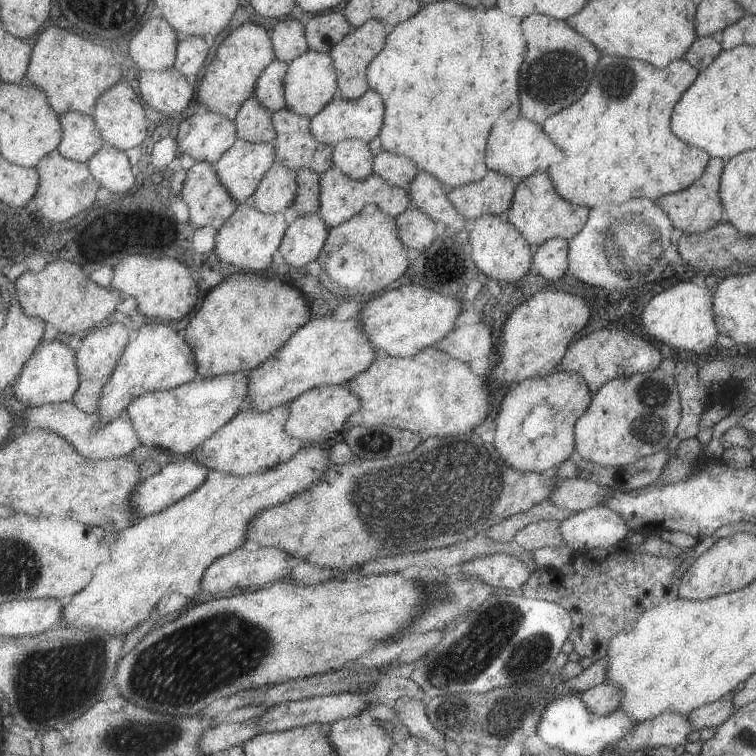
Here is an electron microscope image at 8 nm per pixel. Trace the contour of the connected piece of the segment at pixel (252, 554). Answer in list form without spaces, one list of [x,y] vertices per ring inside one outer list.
[[[244,547],[239,548],[231,554],[215,560],[205,573],[202,582],[203,590],[219,594],[236,588],[241,590],[251,588],[251,586],[260,586],[261,588],[270,586],[274,582],[289,578],[291,570],[297,562],[298,560],[294,556],[281,548],[260,547],[256,551],[249,551]]]

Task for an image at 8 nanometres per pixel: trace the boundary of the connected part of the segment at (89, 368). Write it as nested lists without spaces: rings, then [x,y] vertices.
[[[121,318],[119,321],[111,323],[105,327],[100,327],[90,331],[88,335],[81,340],[81,346],[76,351],[77,364],[79,367],[81,386],[78,393],[72,398],[72,401],[81,410],[87,414],[99,413],[99,400],[107,382],[111,380],[115,369],[118,368],[119,360],[123,358],[127,345],[133,338],[133,331],[127,328],[125,321]]]

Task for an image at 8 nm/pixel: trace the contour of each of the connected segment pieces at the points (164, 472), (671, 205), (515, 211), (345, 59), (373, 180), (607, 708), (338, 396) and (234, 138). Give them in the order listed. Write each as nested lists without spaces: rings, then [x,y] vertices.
[[[197,456],[179,457],[175,462],[162,466],[158,473],[147,477],[137,486],[131,498],[131,506],[135,508],[135,514],[139,519],[163,512],[165,508],[173,506],[195,492],[207,480],[209,472],[210,470],[197,459]]]
[[[708,157],[705,170],[691,186],[676,193],[666,194],[655,200],[657,206],[669,217],[672,228],[679,228],[685,234],[700,233],[709,230],[721,220],[723,205],[719,200],[719,183],[725,160],[717,157]]]
[[[547,171],[535,173],[523,180],[516,180],[511,204],[506,211],[507,220],[515,230],[523,236],[532,247],[543,244],[547,239],[557,237],[569,240],[577,234],[587,220],[589,209],[587,207],[571,204],[557,196]]]
[[[377,19],[365,21],[330,52],[339,74],[339,96],[345,100],[357,100],[366,93],[365,70],[385,44],[383,24]]]
[[[337,166],[322,174],[320,203],[319,214],[327,221],[331,229],[347,222],[349,218],[354,217],[367,205],[377,206],[379,210],[383,211],[383,214],[391,215],[391,218],[395,218],[398,214],[412,207],[408,191],[391,186],[386,180],[379,178],[377,174],[370,174],[367,178],[355,180],[354,178],[349,178]]]
[[[603,681],[589,690],[585,690],[579,697],[591,714],[607,716],[619,707],[621,690],[613,682]]]
[[[346,384],[339,386],[318,386],[308,390],[289,404],[289,421],[286,431],[293,438],[308,444],[328,444],[335,437],[342,437],[349,425],[351,414],[360,410],[361,400],[354,395]]]
[[[203,109],[181,122],[177,139],[179,143],[179,155],[189,154],[189,156],[193,156],[197,162],[215,164],[238,142],[238,124],[236,120],[231,120],[224,114]]]

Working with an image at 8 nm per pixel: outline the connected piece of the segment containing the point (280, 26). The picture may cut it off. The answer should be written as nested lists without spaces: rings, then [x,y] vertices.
[[[283,18],[274,26],[272,39],[276,58],[281,62],[292,63],[296,58],[310,51],[306,26],[293,18]]]

